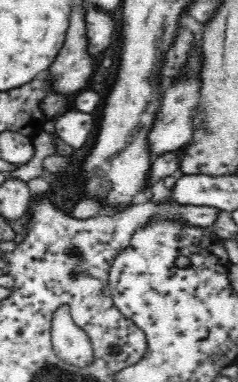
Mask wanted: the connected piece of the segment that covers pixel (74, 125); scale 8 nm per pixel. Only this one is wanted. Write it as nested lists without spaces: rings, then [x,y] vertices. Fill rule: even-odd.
[[[70,109],[58,115],[54,120],[60,138],[75,150],[86,144],[86,139],[94,124],[90,113],[86,114],[76,109]]]

